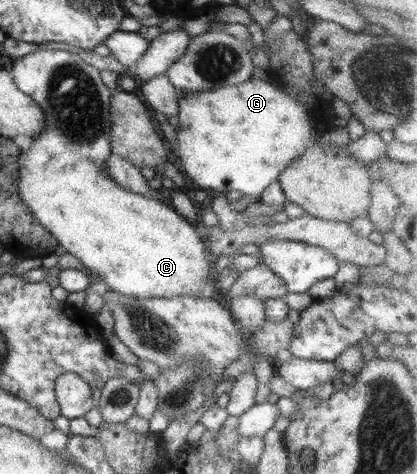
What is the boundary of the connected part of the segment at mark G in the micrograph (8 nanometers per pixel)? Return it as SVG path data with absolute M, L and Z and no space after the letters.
M253 77L244 83L208 91L178 91L177 100L179 112L176 115L177 140L174 145L178 149L170 150L173 153L178 151L184 174L190 177L194 185L214 194L232 190L260 201L263 191L278 182L280 172L302 156L311 143L313 125L308 107L285 92L282 85L274 83L273 79L266 81Z

